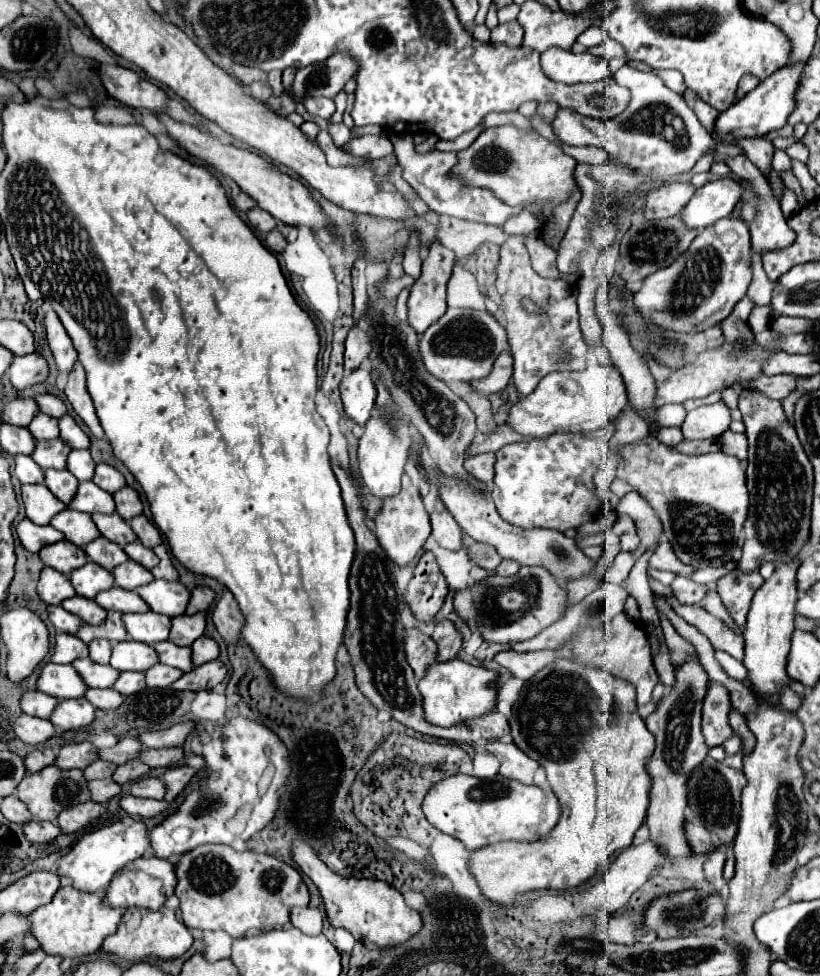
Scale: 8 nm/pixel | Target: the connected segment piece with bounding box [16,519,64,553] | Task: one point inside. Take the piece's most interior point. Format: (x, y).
(33, 537)

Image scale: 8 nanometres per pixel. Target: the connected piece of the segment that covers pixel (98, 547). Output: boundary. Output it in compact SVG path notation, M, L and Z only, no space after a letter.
M100 535L98 539L94 539L92 543L88 543L88 545L84 547L84 551L86 551L86 555L88 555L94 563L98 563L100 567L104 567L104 569L108 569L108 571L112 571L116 565L120 565L120 563L124 563L124 561L128 559L128 555L120 549L120 545L108 541L108 539L102 537L102 535Z

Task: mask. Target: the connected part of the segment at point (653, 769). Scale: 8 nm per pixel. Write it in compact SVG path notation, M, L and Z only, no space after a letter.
M688 661L686 665L676 669L676 687L664 695L656 711L646 719L650 733L656 737L656 749L648 763L648 771L652 775L652 791L646 825L650 829L650 839L670 859L686 859L692 855L684 825L688 821L688 779L708 755L708 747L704 745L704 737L700 731L700 709L706 685L708 675L702 665L696 661Z

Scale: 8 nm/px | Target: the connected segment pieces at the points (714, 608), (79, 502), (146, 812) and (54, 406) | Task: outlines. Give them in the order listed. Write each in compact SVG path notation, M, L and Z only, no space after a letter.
M713 589L708 592L708 595L703 601L704 608L706 611L716 616L720 620L724 621L728 627L730 627L738 635L742 634L742 628L738 627L734 620L730 617L730 614L726 611L719 595Z
M84 481L78 485L76 497L68 503L68 507L76 511L84 511L84 513L112 513L114 499L110 493L102 491L92 481Z
M122 795L120 807L132 817L148 819L148 817L154 817L154 815L166 811L168 803L166 801L154 801L154 799L140 799L140 797L132 797L132 795Z
M38 393L38 395L34 395L34 401L36 401L36 405L38 405L38 409L42 411L42 413L46 413L46 415L50 415L50 417L62 417L64 413L66 413L66 405L64 405L64 401L60 399L60 397L56 397L56 395L50 395L50 393Z

